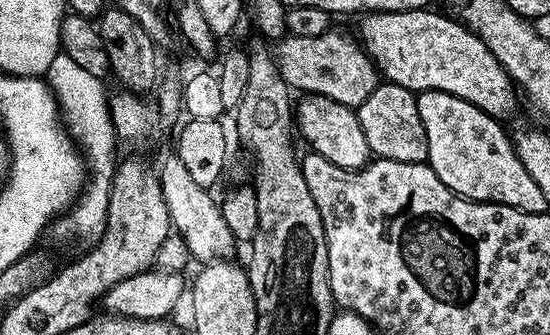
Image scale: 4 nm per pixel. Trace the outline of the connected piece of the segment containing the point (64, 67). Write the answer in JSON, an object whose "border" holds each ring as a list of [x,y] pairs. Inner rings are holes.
{"border":[[[64,54],[52,61],[45,73],[49,90],[54,92],[57,110],[68,128],[71,140],[80,148],[81,154],[90,162],[90,184],[77,196],[68,213],[53,224],[54,231],[62,239],[86,239],[89,235],[101,236],[106,228],[106,214],[110,200],[110,181],[114,178],[116,158],[114,159],[114,122],[110,116],[110,100],[106,83],[92,77],[81,65],[76,65],[72,57]],[[63,115],[63,117],[62,117]],[[62,219],[62,220],[60,220]],[[58,223],[58,224],[57,224]]]}

